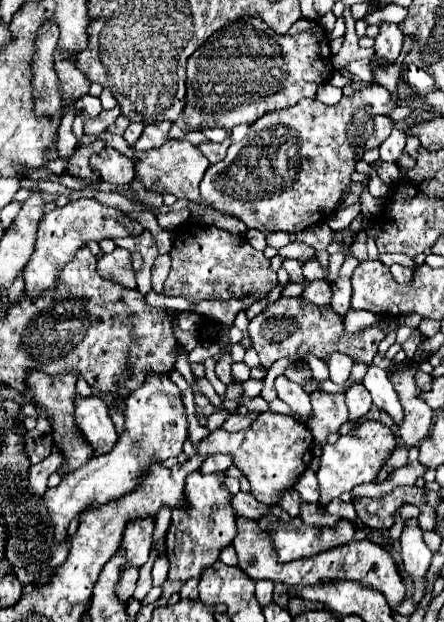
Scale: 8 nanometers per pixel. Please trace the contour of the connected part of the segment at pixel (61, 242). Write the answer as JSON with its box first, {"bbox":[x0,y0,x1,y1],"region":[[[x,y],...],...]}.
{"bbox":[22,198,144,298],"region":[[[80,198],[76,202],[68,202],[64,208],[56,208],[42,218],[42,226],[38,226],[38,240],[34,254],[30,256],[30,262],[24,266],[22,276],[24,276],[24,294],[28,298],[38,298],[46,290],[54,290],[60,278],[62,268],[74,260],[76,252],[88,244],[88,242],[100,242],[104,238],[126,238],[126,236],[136,236],[144,232],[144,228],[130,220],[122,210],[118,208],[108,208],[94,198]]]}

